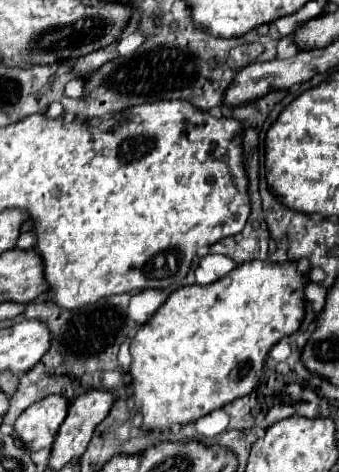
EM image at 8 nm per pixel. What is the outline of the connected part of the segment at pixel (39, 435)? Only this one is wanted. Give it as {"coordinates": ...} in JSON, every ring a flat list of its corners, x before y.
{"coordinates":[[51,394,33,406,29,406,17,420,15,432,25,448,41,450,49,448,67,416,69,400,59,394]]}

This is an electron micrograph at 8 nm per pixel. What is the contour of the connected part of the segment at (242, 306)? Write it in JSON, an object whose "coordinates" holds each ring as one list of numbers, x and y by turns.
{"coordinates":[[255,260,255,262,245,262,243,266,231,270,227,276,223,276,221,280,213,282,213,284,207,284,207,286,199,286,199,284,193,284,193,286,183,286,179,290,175,290,169,300,153,314,153,318,149,318,149,322,145,326,141,326,137,330,137,334,133,336,133,342,131,342,131,356,133,356,133,364,131,364,131,370,129,374,133,374,133,390,135,390,135,396,133,396,133,402,135,406,141,408,143,412,143,426,149,428,149,430,167,430,175,424,187,424,187,422,193,422,193,420,199,420,201,416,207,416,209,412,217,410,217,408,223,408,225,404,237,400,237,398,243,398,247,396,255,384,259,382,259,374,263,374,263,366,265,366,265,358,269,354,269,350,273,348,273,344,277,344,283,336,291,336,293,332,299,330,301,326,301,320,305,316,305,276,297,270,297,262,285,262,285,264,273,264,273,262,261,262,261,260]]}

